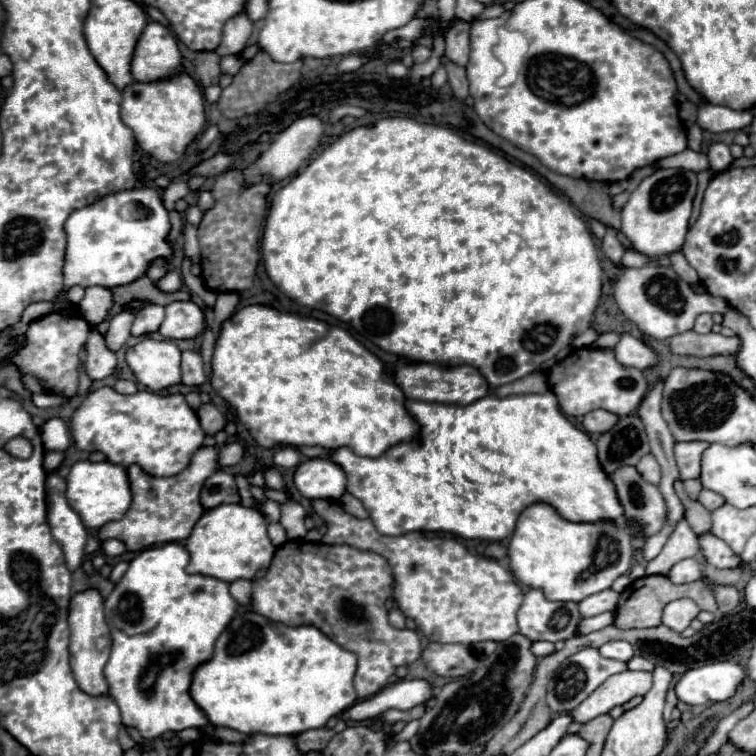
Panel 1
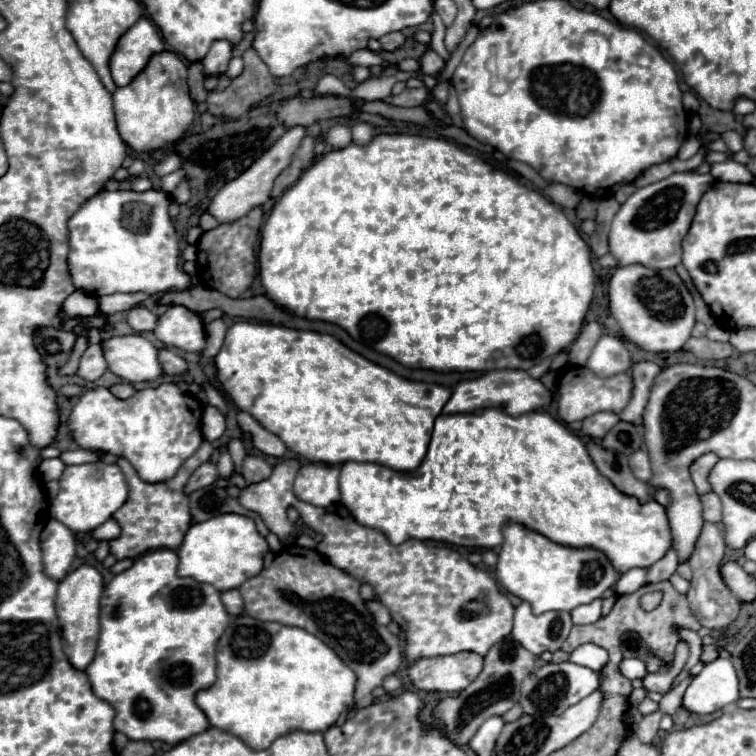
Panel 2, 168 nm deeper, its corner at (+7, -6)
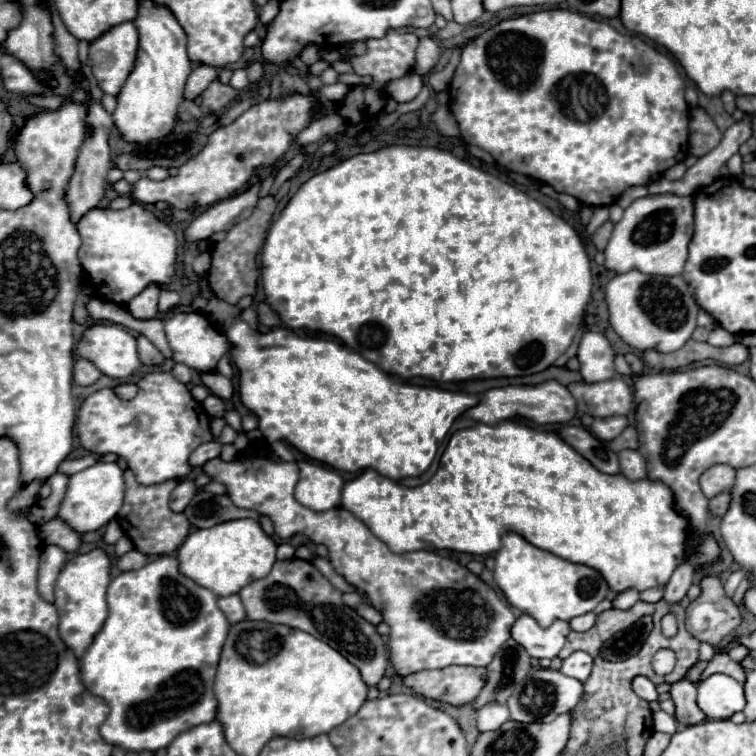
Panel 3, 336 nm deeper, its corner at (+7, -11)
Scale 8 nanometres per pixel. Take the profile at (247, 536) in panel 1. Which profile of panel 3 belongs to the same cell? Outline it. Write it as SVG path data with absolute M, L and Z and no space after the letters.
M236 519L218 523L216 527L192 531L180 545L176 557L180 561L178 569L182 575L188 575L214 595L226 597L268 575L276 561L276 541L262 531L260 523L252 519Z

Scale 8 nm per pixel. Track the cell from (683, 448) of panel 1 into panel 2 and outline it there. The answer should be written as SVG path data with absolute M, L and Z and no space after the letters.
M704 454L704 456L700 456L700 458L692 464L690 472L692 472L692 480L694 480L694 484L696 484L698 494L706 494L706 492L712 490L712 488L708 486L708 474L710 474L712 466L714 466L718 460L720 460L720 458L718 458L716 454Z

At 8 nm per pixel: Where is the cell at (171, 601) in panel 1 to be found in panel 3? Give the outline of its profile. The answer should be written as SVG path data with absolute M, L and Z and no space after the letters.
M162 555L146 563L142 569L126 571L112 579L106 601L110 611L108 619L84 653L80 669L88 691L110 705L110 715L100 727L102 737L124 751L158 751L168 747L176 735L196 725L212 723L216 715L212 685L220 649L230 627L218 607L218 597L196 581L184 577L178 571L178 559L174 555Z

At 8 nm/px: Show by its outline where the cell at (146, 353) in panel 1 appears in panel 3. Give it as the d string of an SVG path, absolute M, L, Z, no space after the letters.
M94 325L86 329L78 353L112 379L128 379L142 367L136 339L118 325Z

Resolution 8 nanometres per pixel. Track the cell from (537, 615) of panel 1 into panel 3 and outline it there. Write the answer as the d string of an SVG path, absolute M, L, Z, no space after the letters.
M524 613L512 625L512 639L520 643L528 651L528 655L534 659L542 659L542 657L554 659L564 647L570 631L572 629L568 621L558 619L550 627L544 629L530 615Z

